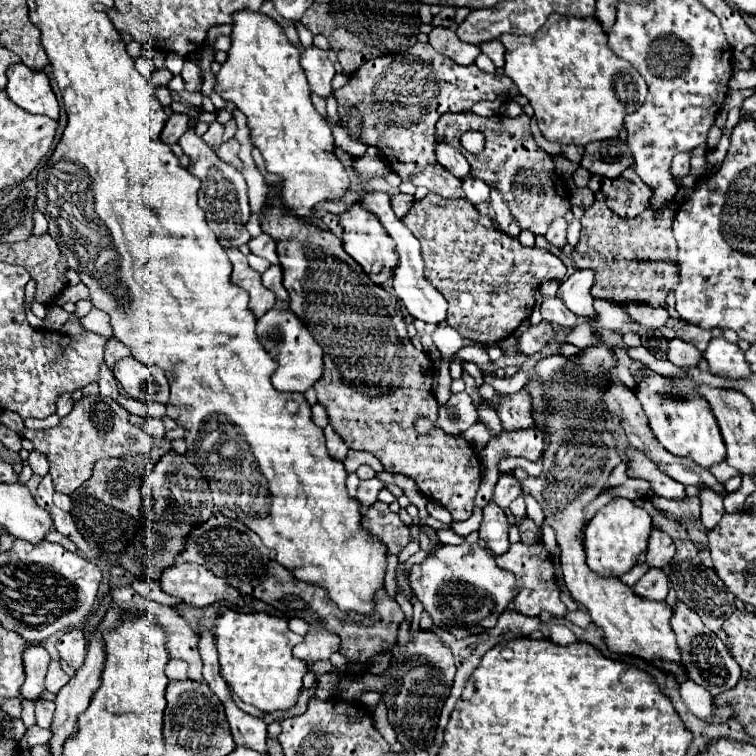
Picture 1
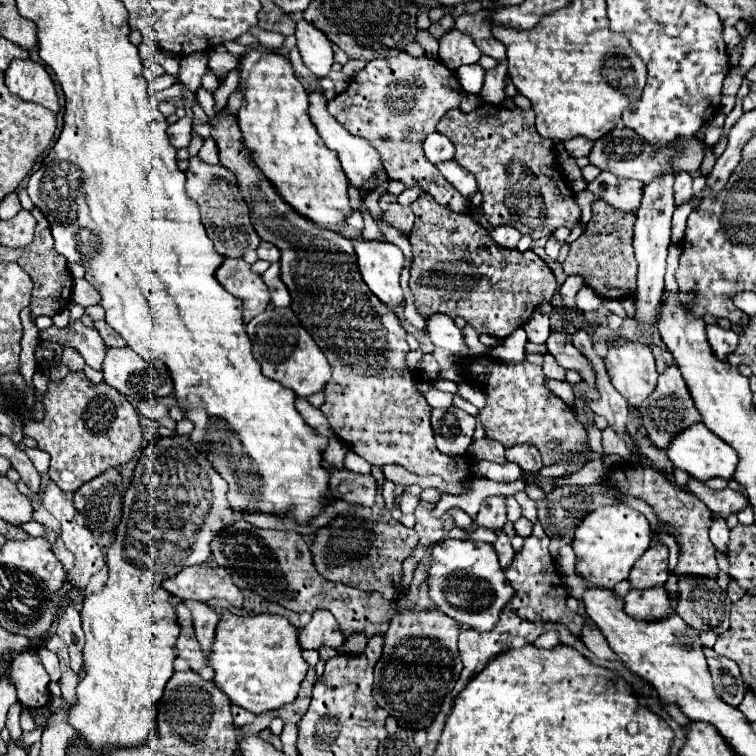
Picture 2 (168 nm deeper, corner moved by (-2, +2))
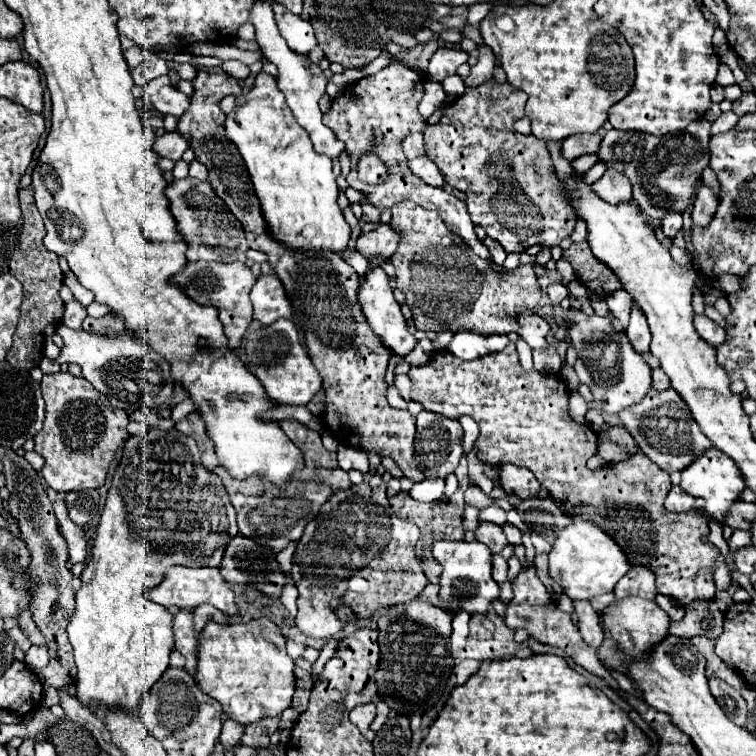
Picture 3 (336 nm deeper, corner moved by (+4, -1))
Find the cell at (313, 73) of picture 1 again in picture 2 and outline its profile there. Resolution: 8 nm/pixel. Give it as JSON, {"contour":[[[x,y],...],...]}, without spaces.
{"contour":[[[298,20],[296,22],[296,46],[302,54],[302,60],[306,64],[306,68],[320,80],[324,76],[328,76],[330,66],[334,64],[334,54],[332,54],[332,46],[330,40],[316,30],[316,26],[312,26],[306,20]]]}

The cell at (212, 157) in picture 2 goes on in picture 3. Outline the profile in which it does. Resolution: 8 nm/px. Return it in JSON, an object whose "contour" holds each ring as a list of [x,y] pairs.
{"contour":[[[194,159],[194,161],[190,163],[190,177],[198,179],[198,181],[206,181],[206,179],[208,179],[208,169],[206,169],[206,165],[202,165],[198,159]]]}

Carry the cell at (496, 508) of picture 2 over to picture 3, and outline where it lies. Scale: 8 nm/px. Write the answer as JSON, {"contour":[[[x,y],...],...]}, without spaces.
{"contour":[[[480,521],[478,527],[476,527],[476,539],[484,545],[490,547],[492,553],[500,553],[504,545],[508,545],[504,533],[502,533],[502,527],[496,525],[496,523],[490,523],[490,521]]]}

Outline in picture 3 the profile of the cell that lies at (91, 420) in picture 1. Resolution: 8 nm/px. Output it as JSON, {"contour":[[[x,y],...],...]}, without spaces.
{"contour":[[[70,371],[44,375],[40,389],[42,389],[42,397],[46,401],[46,419],[44,419],[42,431],[34,437],[34,451],[38,455],[42,455],[46,461],[42,467],[42,475],[44,475],[46,483],[60,493],[102,487],[108,477],[108,469],[110,469],[110,463],[114,461],[116,451],[128,439],[128,431],[126,431],[126,427],[130,423],[128,413],[124,409],[114,407],[108,401],[108,397],[104,393],[100,393],[98,389],[94,389],[84,377],[74,377]]]}

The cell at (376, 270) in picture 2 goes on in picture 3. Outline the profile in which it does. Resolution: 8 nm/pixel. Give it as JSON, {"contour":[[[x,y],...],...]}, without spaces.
{"contour":[[[374,267],[374,269],[366,271],[362,285],[358,287],[358,303],[362,305],[362,311],[364,311],[366,319],[370,321],[370,327],[374,329],[374,333],[384,341],[384,345],[388,345],[392,349],[394,355],[408,355],[416,347],[418,341],[406,327],[406,319],[400,311],[400,303],[396,301],[392,287],[390,287],[390,279],[382,267]]]}

